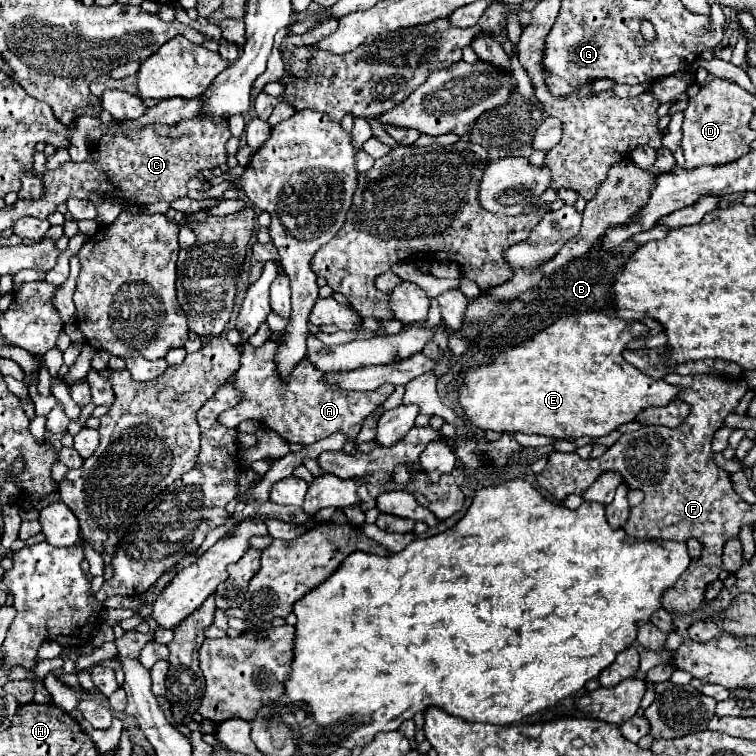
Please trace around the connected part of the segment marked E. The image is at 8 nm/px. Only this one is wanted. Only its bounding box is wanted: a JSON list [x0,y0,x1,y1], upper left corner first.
[460,312,684,438]

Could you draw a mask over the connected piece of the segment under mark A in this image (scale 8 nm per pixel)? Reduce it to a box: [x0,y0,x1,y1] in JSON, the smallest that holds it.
[218,342,394,444]

